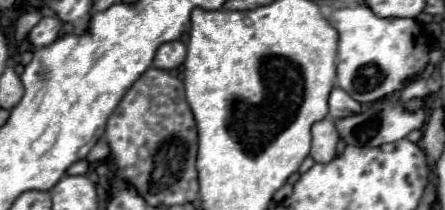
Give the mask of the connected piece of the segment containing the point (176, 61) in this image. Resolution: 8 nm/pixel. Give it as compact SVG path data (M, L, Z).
M180 40L174 42L166 42L158 48L156 56L154 56L154 66L162 68L162 70L174 70L178 68L186 58L186 46Z

